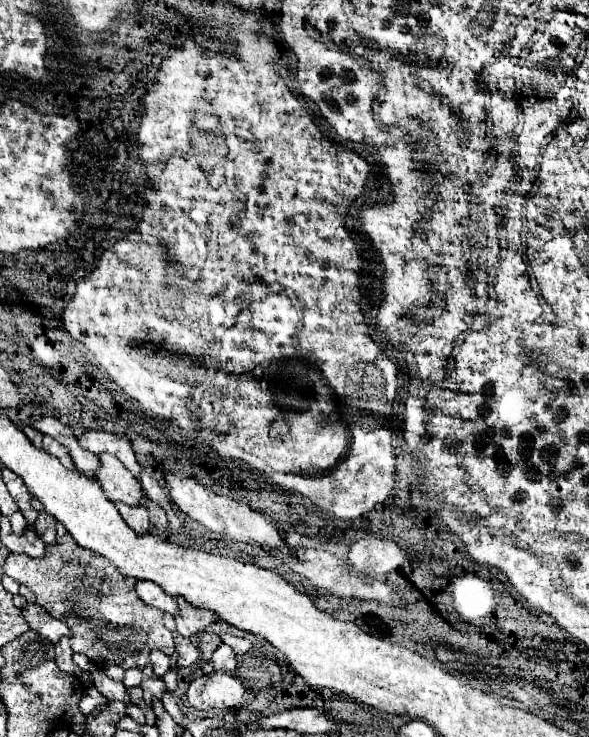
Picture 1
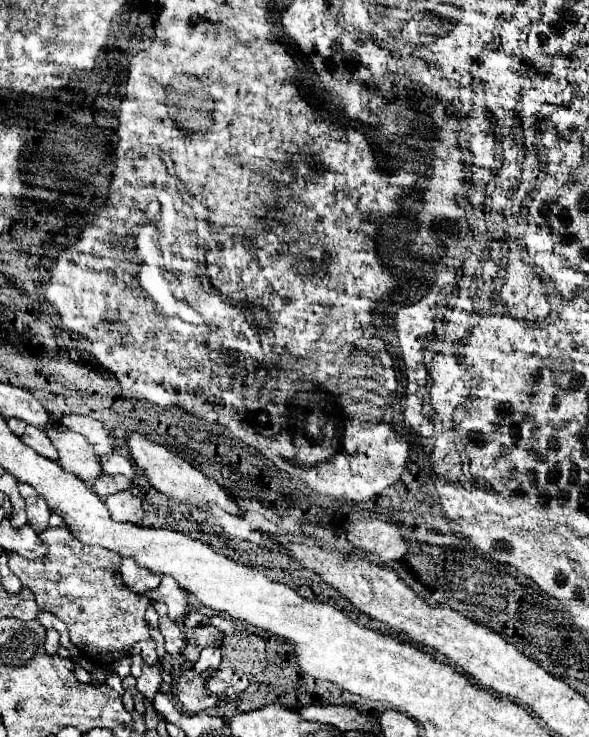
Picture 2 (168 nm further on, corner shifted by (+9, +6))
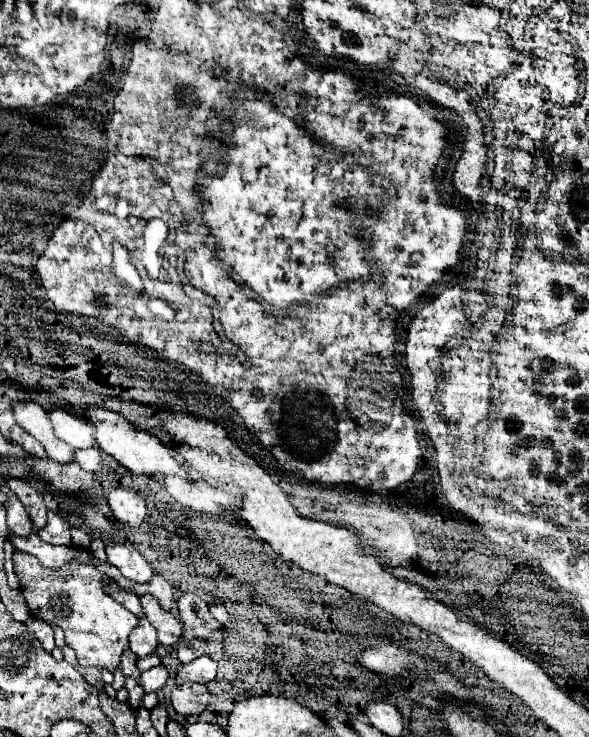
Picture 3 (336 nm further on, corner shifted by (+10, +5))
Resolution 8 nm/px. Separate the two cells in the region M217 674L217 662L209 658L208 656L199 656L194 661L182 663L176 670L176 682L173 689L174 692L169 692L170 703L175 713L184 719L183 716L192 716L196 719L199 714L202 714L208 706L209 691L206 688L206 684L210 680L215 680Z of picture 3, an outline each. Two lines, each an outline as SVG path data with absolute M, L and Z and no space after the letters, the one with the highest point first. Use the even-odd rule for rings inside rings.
M199 656L194 661L182 663L176 670L176 682L174 686L190 683L208 684L215 680L217 674L217 662L208 656Z
M190 683L174 686L174 692L169 692L170 703L175 713L183 716L192 716L196 719L208 706L209 691L206 684Z

